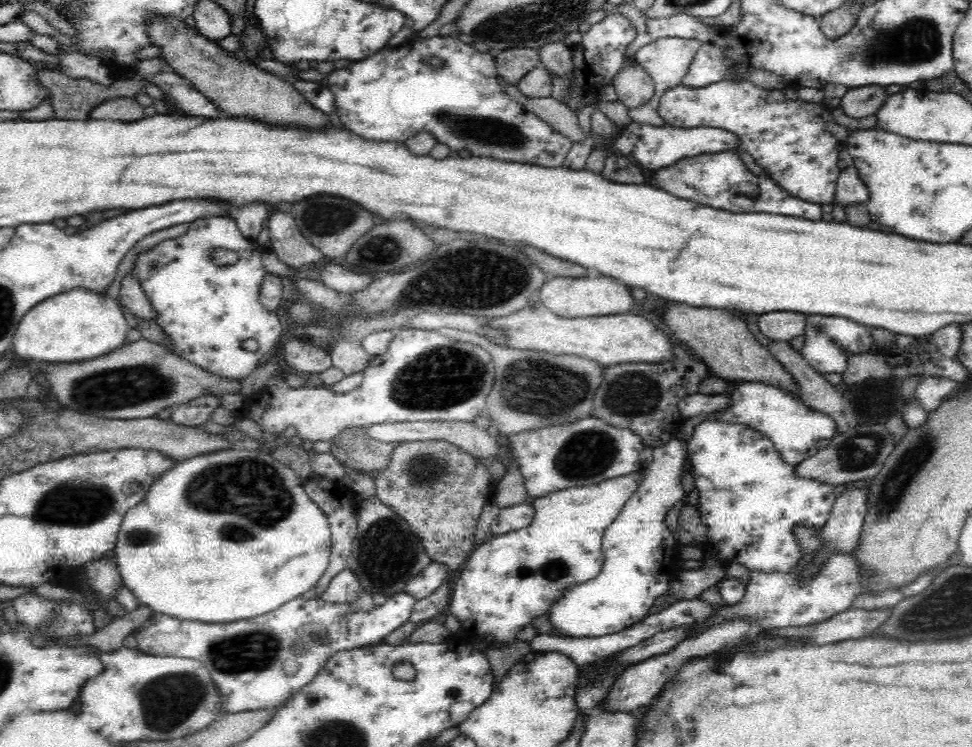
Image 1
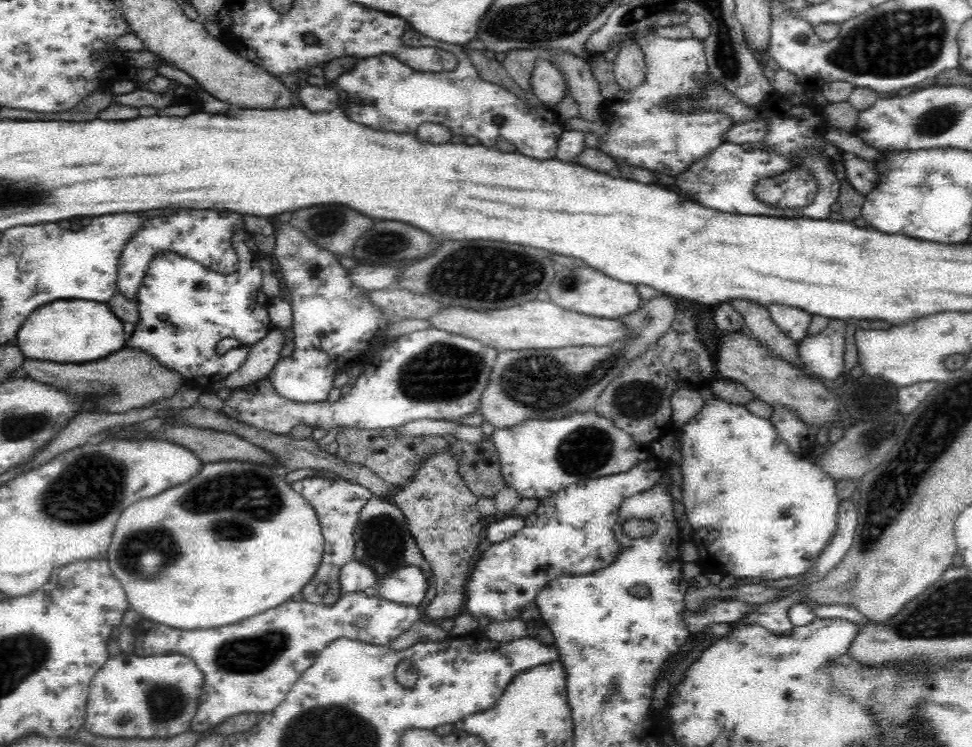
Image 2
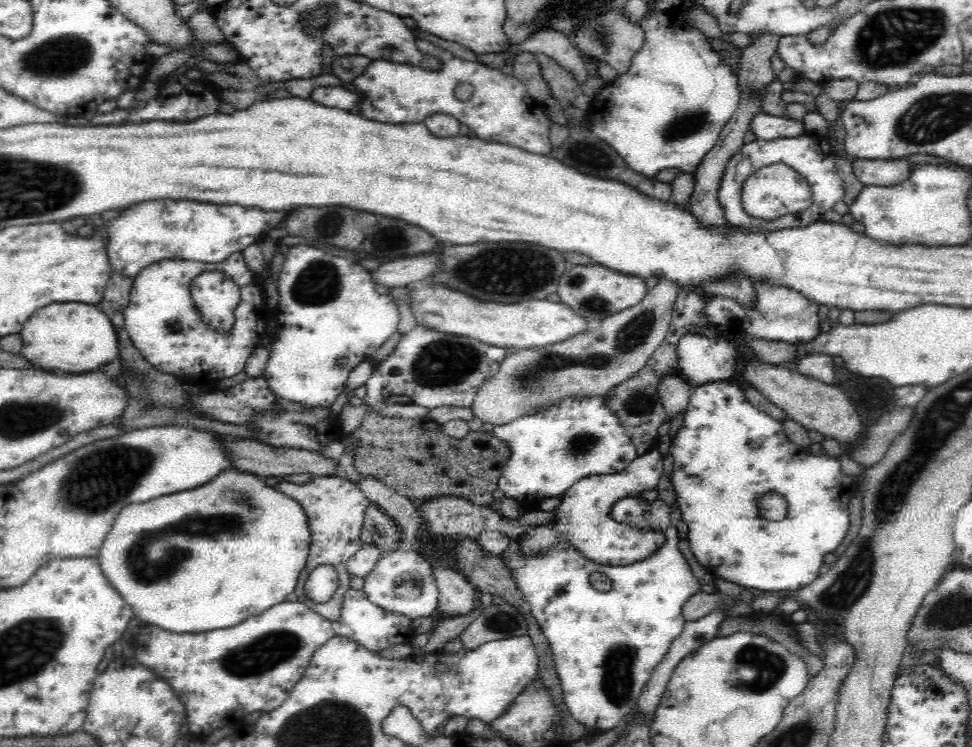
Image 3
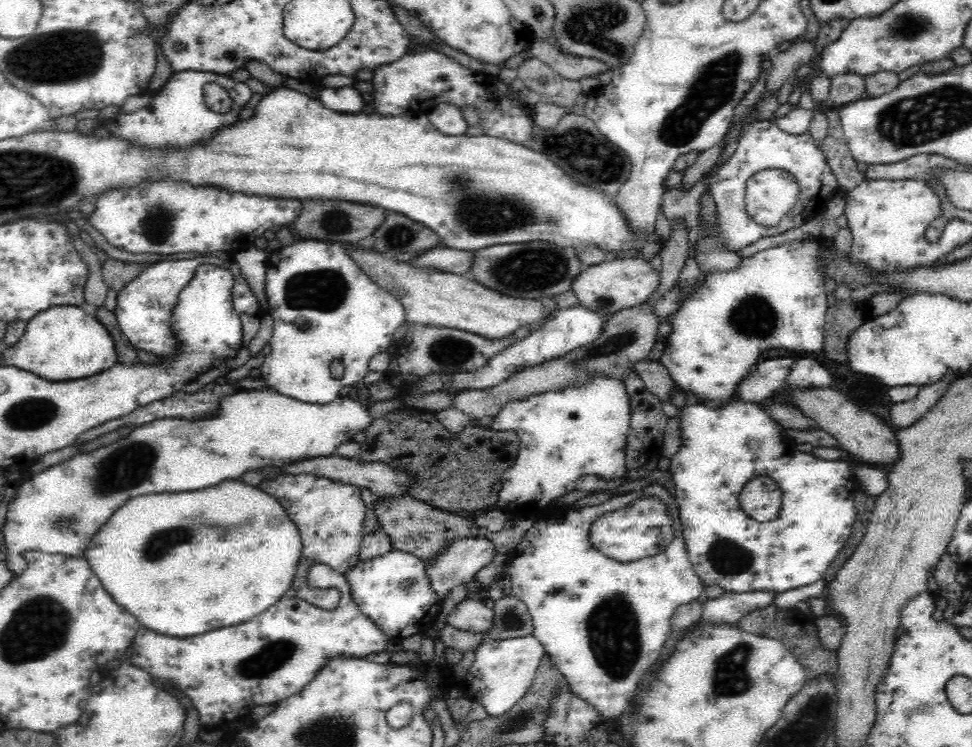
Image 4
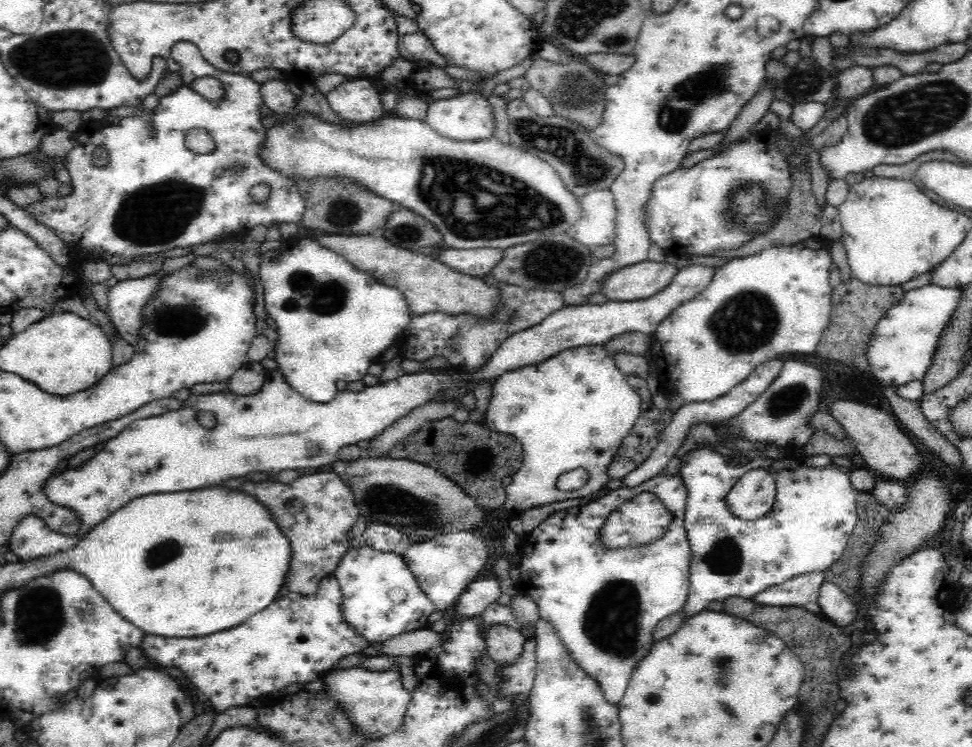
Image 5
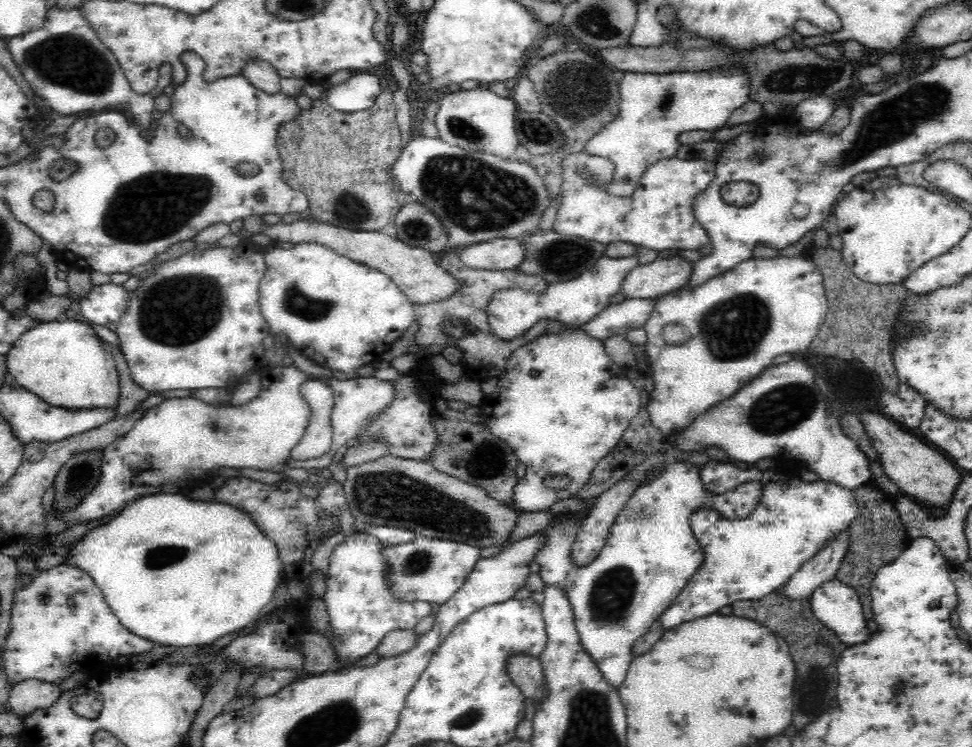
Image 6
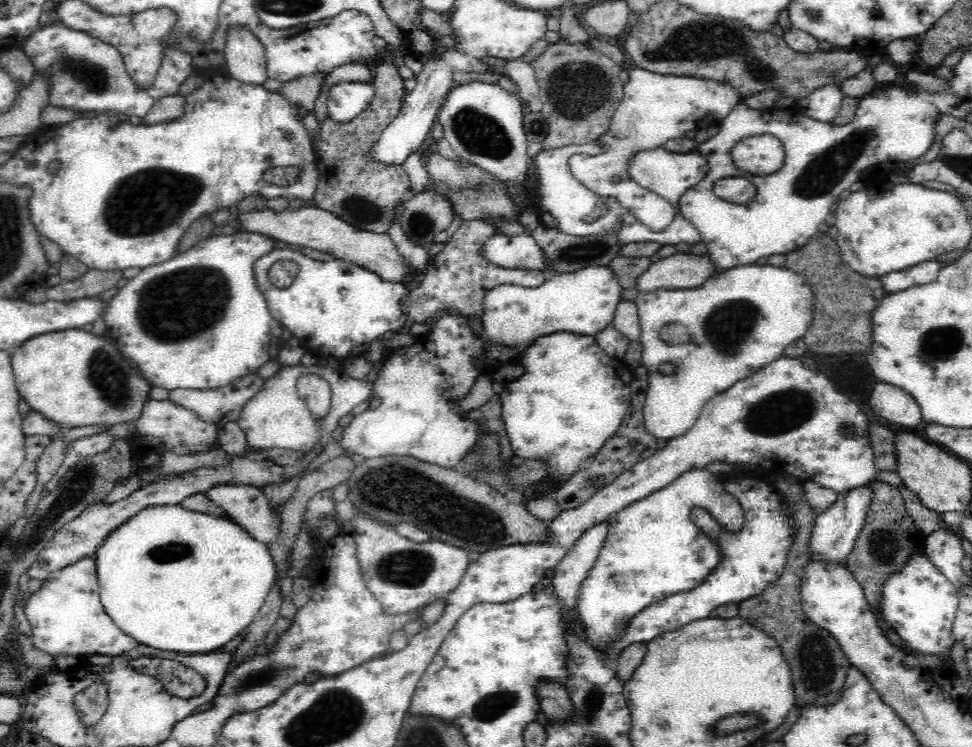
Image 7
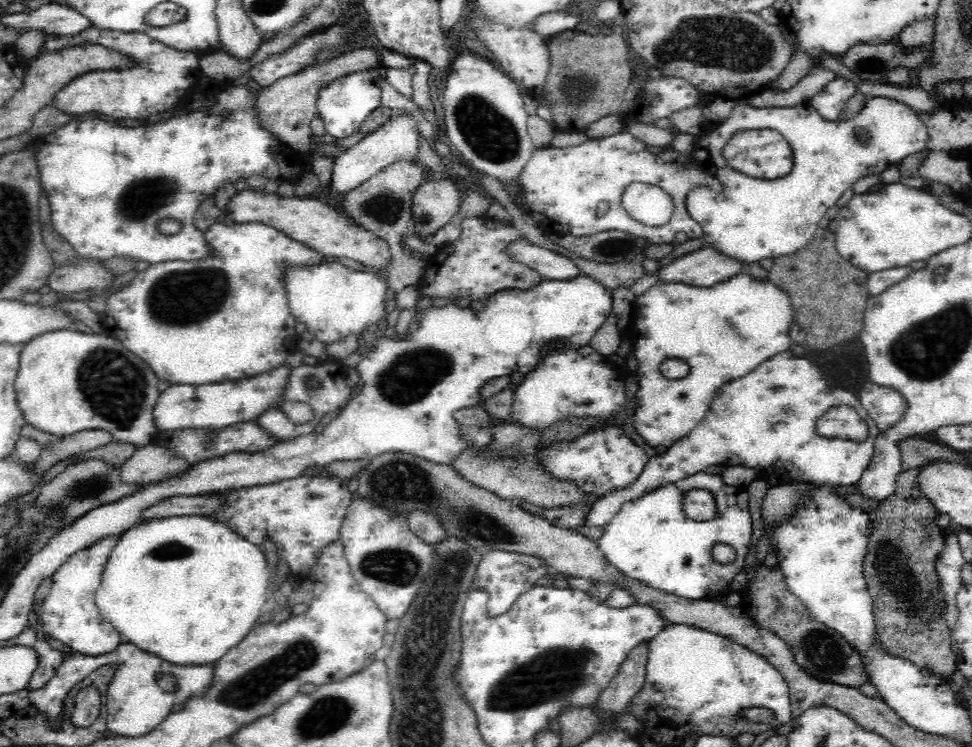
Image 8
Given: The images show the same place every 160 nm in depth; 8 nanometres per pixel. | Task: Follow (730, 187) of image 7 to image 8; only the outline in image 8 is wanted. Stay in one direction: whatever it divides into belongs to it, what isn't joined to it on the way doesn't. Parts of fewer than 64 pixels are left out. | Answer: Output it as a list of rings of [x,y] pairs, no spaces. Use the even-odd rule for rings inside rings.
[[[624,130],[622,133],[601,139],[588,139],[584,144],[572,148],[560,149],[550,146],[535,148],[528,164],[525,164],[524,170],[520,173],[516,185],[514,188],[508,188],[507,191],[512,198],[512,202],[524,214],[532,216],[545,231],[581,237],[607,230],[619,230],[636,237],[642,237],[648,242],[663,245],[676,242],[675,236],[678,232],[686,232],[690,240],[702,236],[702,227],[692,220],[686,208],[687,195],[692,191],[692,188],[700,185],[709,186],[716,192],[724,190],[724,185],[714,176],[708,174],[699,164],[699,160],[692,154],[683,156],[671,147],[650,146]],[[633,185],[656,186],[670,195],[674,210],[668,224],[648,228],[626,214],[620,198],[624,188]],[[600,201],[606,201],[608,209],[604,213],[604,217],[598,218],[596,217],[596,205]]]

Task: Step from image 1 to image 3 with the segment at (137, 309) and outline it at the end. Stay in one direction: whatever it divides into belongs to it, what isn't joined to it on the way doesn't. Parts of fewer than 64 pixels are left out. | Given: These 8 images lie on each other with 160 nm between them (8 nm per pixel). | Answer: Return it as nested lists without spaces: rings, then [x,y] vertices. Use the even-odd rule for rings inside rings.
[[[190,200],[142,202],[108,222],[107,255],[113,271],[132,280],[143,268],[166,259],[221,263],[259,237],[265,237],[284,216],[286,212],[262,212],[258,208],[198,204]]]

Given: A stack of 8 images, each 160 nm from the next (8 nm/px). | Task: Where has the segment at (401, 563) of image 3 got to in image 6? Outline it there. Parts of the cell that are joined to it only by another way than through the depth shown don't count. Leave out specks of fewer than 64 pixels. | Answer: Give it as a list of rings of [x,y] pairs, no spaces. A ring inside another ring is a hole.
[[[357,532],[347,536],[331,553],[329,570],[326,575],[325,585],[326,610],[332,624],[332,646],[338,652],[338,662],[354,662],[366,654],[370,654],[378,642],[393,630],[413,630],[413,628],[432,612],[432,606],[423,600],[403,600],[397,598],[391,590],[392,583],[388,583],[387,556],[381,552],[382,545],[376,537],[368,533]]]

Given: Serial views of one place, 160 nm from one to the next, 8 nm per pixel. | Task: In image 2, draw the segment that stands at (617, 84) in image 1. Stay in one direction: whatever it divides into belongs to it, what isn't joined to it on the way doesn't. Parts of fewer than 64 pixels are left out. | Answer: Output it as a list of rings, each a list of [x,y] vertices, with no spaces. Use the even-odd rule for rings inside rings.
[[[621,39],[622,48],[613,62],[613,73],[619,90],[631,91],[644,82],[645,58],[638,44]]]

